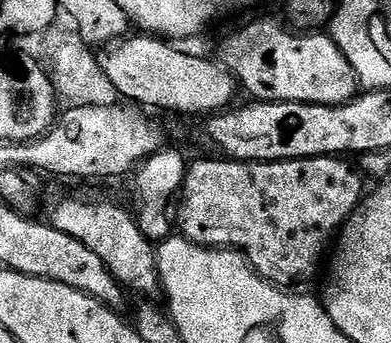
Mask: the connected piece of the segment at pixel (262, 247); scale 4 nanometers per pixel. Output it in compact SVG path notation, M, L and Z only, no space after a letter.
M330 156L328 158L296 158L295 160L283 160L282 162L235 162L232 160L220 160L216 162L213 158L205 158L188 167L185 172L185 180L179 191L177 206L177 218L175 214L175 226L179 229L180 237L194 242L196 246L208 246L210 248L228 248L244 254L246 262L252 266L255 273L266 282L272 282L278 288L293 288L296 282L305 282L317 270L317 261L325 254L325 245L334 241L335 235L344 226L345 222L352 216L353 211L361 205L363 193L361 194L362 175L358 167L353 166L352 161L341 156Z

